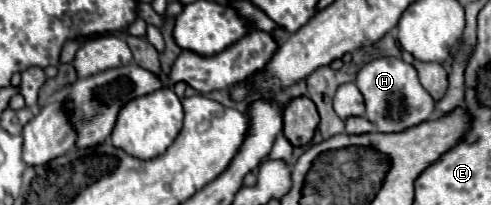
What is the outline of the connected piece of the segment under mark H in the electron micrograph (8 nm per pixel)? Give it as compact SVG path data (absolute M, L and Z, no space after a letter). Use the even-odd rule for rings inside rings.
M377 58L371 60L369 64L365 64L359 74L357 74L357 88L361 90L363 98L365 98L365 106L367 106L367 120L375 124L375 128L379 132L401 132L403 126L411 128L417 126L425 120L429 120L435 112L435 100L431 98L431 94L421 86L419 78L417 78L417 70L403 62L401 58ZM403 98L403 118L399 118L399 122L395 122L395 118L387 118L387 106L391 106L391 102L397 102Z

